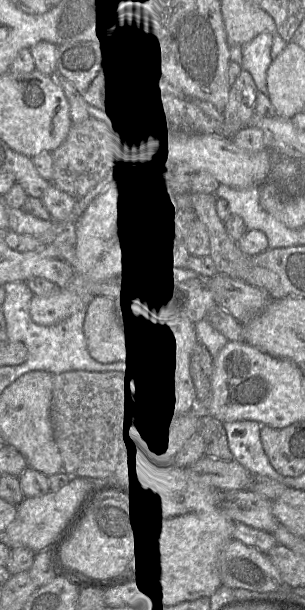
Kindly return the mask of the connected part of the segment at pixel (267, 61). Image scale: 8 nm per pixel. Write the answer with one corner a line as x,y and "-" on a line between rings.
260,33
242,47
243,70
248,71
259,92
266,92
267,70
273,60
271,48
273,35

